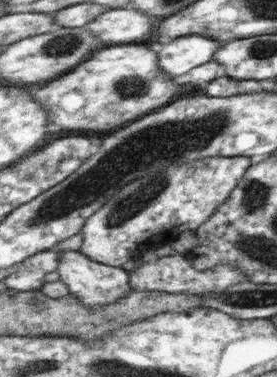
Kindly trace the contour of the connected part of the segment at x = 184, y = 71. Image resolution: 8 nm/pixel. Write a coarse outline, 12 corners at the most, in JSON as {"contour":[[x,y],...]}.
{"contour":[[201,34],[165,40],[160,66],[181,79],[227,41]]}

